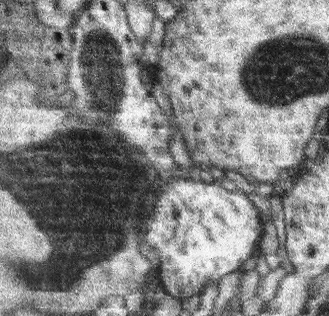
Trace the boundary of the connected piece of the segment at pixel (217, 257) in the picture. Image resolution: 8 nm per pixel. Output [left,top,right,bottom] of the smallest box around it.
[141,177,264,299]

